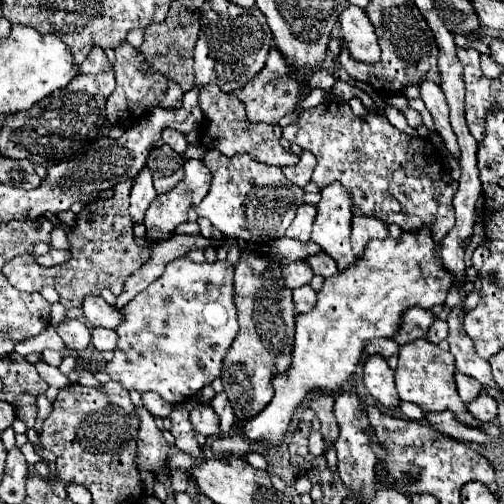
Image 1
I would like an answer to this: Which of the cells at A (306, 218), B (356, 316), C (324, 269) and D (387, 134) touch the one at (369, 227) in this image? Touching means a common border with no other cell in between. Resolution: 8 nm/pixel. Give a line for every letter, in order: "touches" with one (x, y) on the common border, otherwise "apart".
A: apart
B: touches (368, 243)
C: apart
D: touches (372, 216)

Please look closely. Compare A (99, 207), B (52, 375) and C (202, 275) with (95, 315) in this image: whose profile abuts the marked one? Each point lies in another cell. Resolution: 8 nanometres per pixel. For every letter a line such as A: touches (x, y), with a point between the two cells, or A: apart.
A: touches (87, 296)
B: apart
C: touches (121, 317)

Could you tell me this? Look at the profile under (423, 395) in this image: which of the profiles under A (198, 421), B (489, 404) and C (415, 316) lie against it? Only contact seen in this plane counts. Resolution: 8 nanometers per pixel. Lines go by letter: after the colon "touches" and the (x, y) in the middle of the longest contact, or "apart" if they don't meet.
A: apart
B: touches (476, 417)
C: touches (412, 341)

